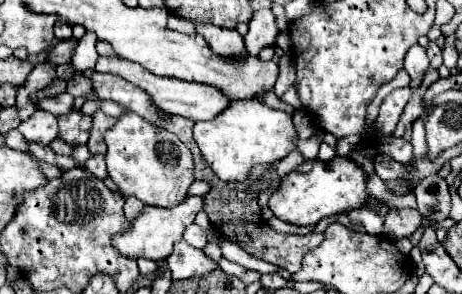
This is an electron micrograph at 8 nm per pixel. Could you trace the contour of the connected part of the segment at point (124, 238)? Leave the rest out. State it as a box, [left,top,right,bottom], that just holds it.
[113,196,203,261]

